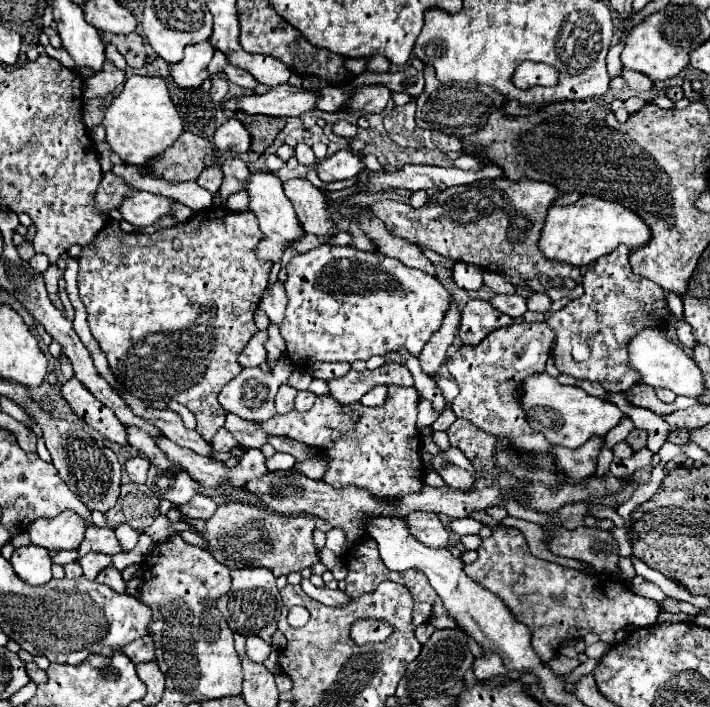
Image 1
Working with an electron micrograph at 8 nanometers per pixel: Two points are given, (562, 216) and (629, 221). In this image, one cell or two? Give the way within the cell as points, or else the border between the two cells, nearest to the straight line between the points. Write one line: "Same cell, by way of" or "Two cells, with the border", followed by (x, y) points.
Same cell, by way of (596, 222)

